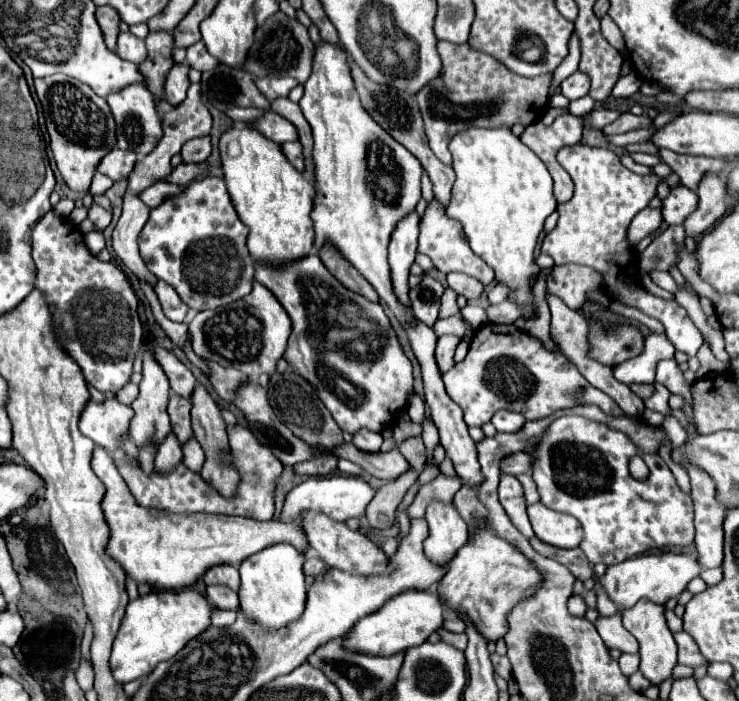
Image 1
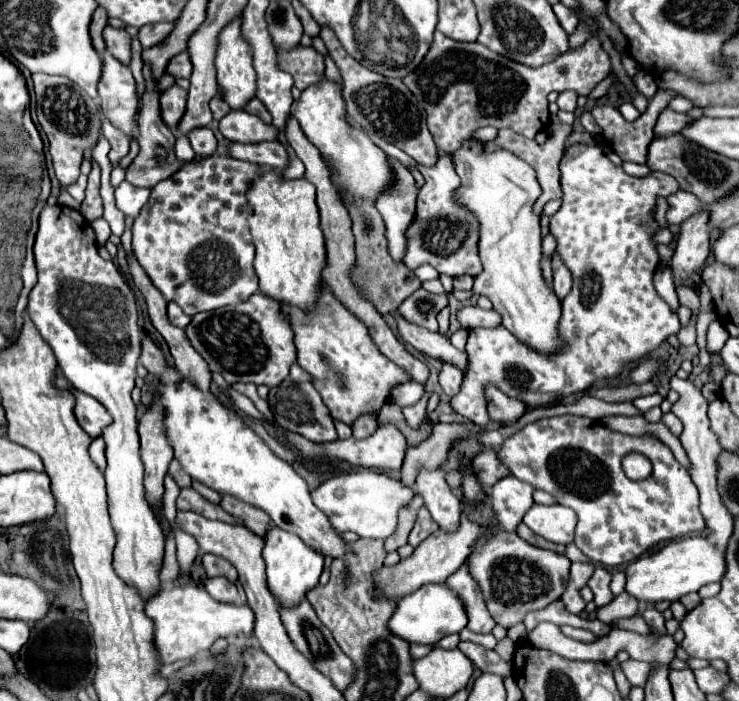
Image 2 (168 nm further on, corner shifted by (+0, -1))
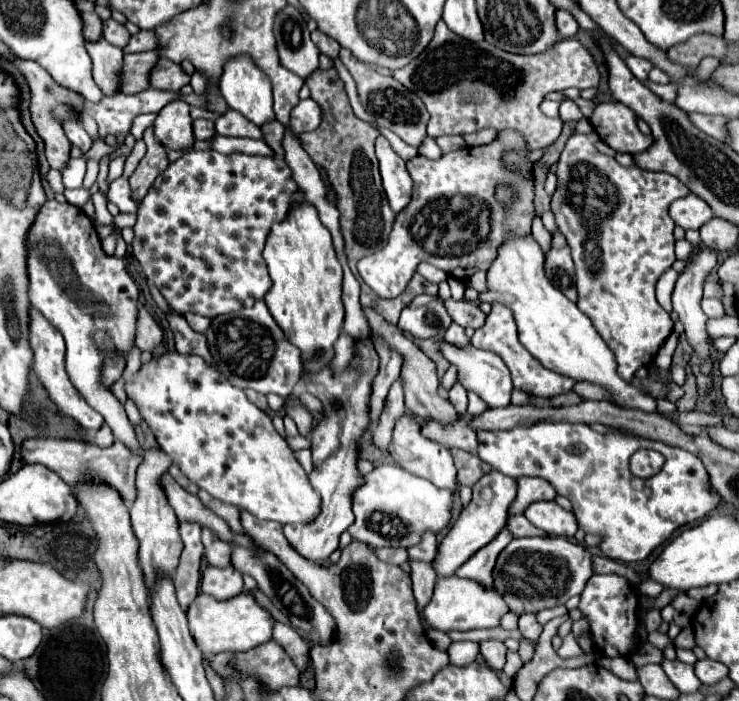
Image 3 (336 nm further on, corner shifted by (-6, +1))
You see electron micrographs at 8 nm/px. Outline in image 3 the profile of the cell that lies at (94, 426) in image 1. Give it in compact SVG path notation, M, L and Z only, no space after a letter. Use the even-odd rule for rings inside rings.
M36 310L30 312L32 324L30 324L30 346L34 350L34 374L38 376L38 380L42 382L42 386L46 388L50 400L58 406L60 412L72 416L74 420L80 422L80 426L84 430L98 430L104 424L104 418L100 412L96 412L92 406L88 406L88 402L84 400L84 396L74 388L74 384L68 380L66 368L64 368L64 356L66 356L66 344L62 334L48 324L44 318L40 318L40 314L36 314Z

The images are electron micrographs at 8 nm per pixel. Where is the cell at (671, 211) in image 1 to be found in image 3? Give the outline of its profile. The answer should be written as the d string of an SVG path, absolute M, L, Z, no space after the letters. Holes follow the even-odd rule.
M688 194L670 204L670 218L684 230L688 230L688 228L698 230L712 216L714 216L714 212L710 210L710 206L696 194Z

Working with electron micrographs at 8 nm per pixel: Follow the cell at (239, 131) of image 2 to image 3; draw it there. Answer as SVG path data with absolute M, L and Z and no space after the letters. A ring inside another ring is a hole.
M228 110L224 112L218 120L216 120L216 134L220 136L240 136L240 138L262 138L262 130L248 122L248 118L244 118L240 112Z

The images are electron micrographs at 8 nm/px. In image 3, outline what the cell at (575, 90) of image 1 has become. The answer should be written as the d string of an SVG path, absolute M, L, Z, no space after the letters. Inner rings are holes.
M564 100L564 102L560 104L560 118L562 118L564 122L568 122L568 120L580 120L580 118L582 118L582 112L580 112L580 108L576 106L576 102Z

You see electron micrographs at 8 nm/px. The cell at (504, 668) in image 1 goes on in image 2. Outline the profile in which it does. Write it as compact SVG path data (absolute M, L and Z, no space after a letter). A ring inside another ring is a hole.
M460 642L458 648L482 670L482 672L492 672L502 678L512 676L512 666L504 662L494 650L486 650L474 642Z

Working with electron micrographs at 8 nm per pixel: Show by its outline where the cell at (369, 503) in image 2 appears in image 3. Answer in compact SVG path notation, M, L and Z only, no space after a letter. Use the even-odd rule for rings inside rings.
M394 464L376 466L364 476L364 484L352 494L354 524L348 528L354 540L364 540L376 548L382 546L412 546L420 540L424 530L434 530L436 534L450 522L452 492L438 490L430 480L408 474L404 468Z

